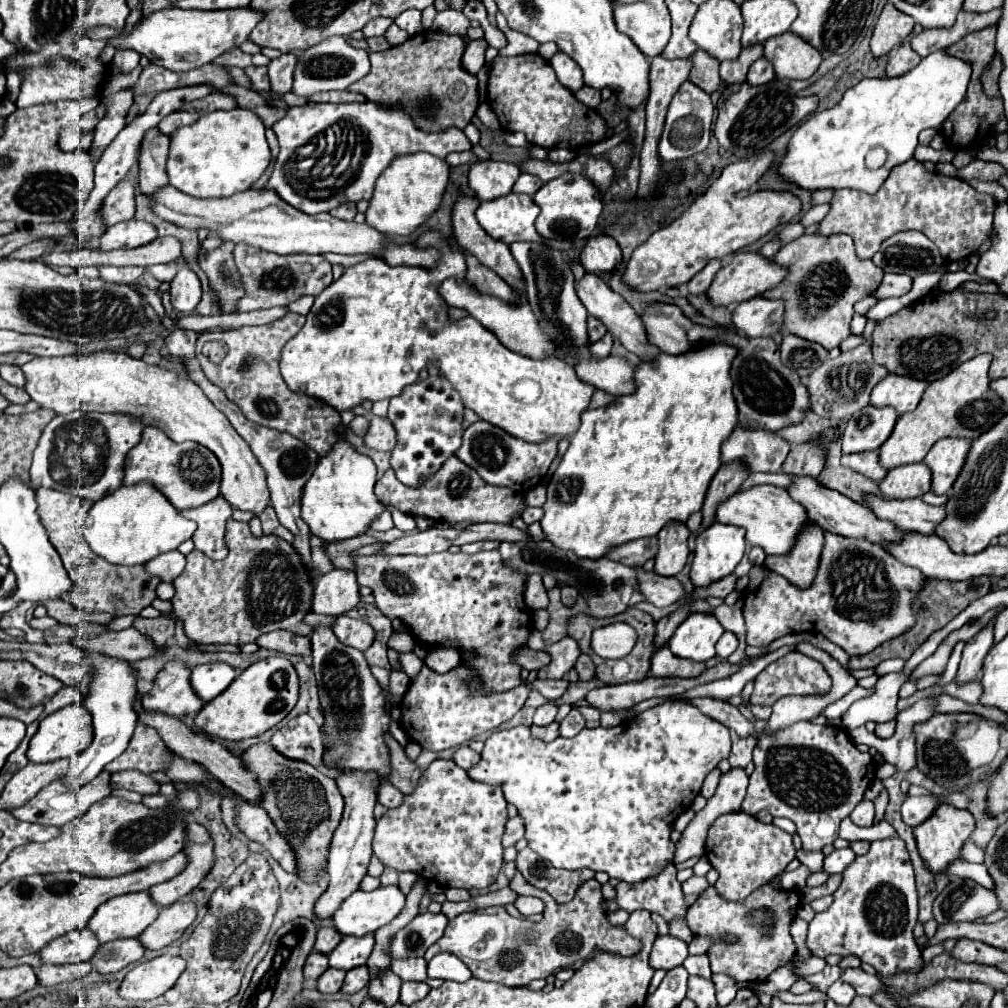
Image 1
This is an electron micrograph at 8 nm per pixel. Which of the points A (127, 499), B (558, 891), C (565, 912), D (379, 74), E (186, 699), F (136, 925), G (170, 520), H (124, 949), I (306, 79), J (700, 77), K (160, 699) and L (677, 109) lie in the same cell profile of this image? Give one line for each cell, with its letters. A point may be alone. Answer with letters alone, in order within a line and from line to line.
A G
B
C
D
E K
F
H
I
J
L

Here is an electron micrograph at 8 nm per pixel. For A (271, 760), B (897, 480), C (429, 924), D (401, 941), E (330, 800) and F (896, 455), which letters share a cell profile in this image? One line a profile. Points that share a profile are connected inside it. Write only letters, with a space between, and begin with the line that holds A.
A E
B
C D
F

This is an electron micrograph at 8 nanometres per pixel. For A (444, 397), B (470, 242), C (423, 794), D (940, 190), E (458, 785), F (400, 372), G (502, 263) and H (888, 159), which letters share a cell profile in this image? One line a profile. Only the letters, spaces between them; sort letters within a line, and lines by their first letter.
A
B G
C E
D
F
H

